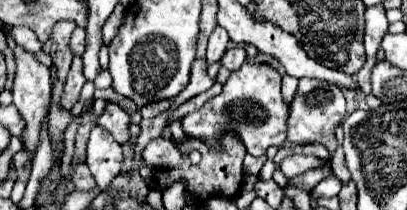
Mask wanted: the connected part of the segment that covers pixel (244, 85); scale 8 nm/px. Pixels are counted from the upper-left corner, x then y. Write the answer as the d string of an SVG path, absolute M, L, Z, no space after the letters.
M243 64L231 72L223 86L223 92L207 100L199 110L187 114L181 120L181 128L187 136L199 138L211 150L221 150L223 132L233 132L241 138L251 156L263 156L269 146L285 144L289 106L281 98L281 76L269 64Z

